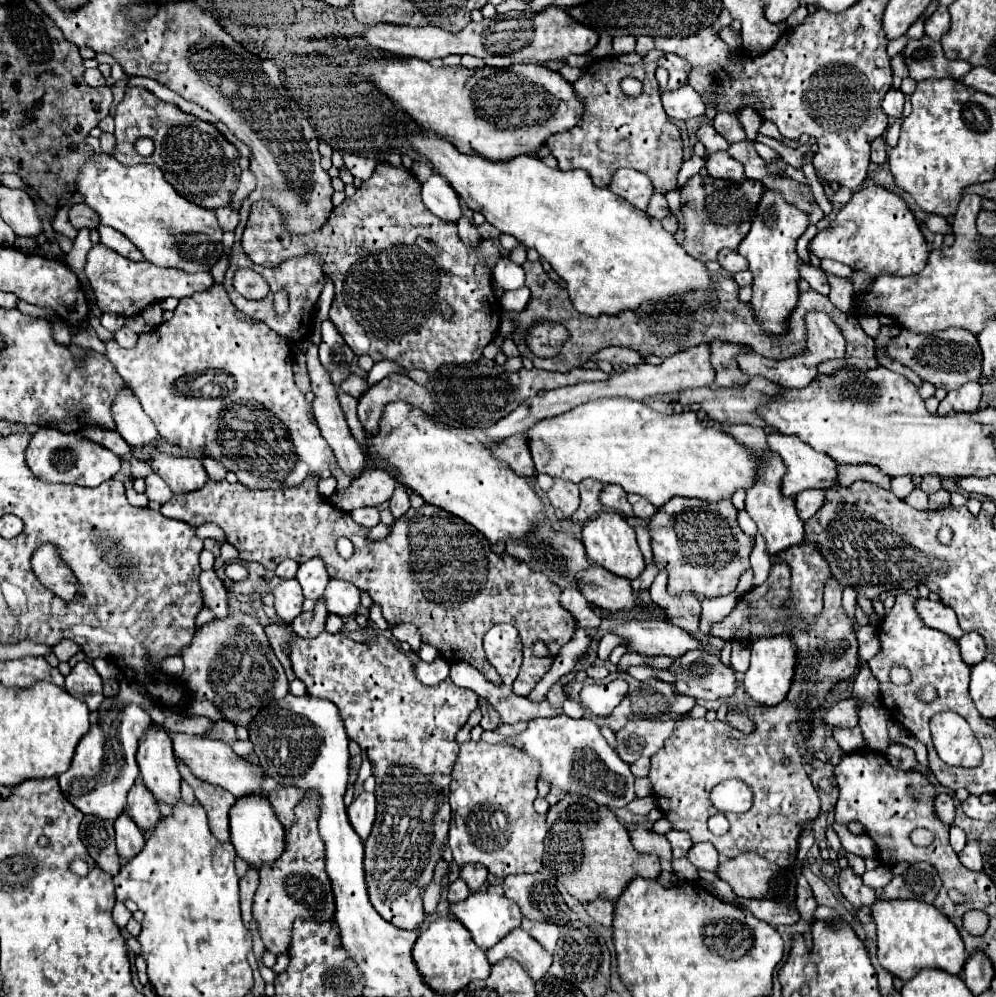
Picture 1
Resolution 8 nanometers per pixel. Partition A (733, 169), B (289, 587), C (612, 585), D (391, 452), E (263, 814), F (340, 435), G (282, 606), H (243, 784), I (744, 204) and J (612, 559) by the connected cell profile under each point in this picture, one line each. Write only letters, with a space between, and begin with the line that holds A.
A
B G
C
D
E
F
H
I
J

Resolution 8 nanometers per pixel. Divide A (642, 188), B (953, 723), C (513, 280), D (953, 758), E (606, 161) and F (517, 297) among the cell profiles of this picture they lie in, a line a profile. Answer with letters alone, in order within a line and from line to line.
A
B D
C
E
F

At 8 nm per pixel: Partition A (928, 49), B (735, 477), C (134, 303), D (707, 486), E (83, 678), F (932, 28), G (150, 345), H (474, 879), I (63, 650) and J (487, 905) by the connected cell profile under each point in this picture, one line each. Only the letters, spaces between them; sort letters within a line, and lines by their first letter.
A
B D
C
E
F
G
H
I
J

